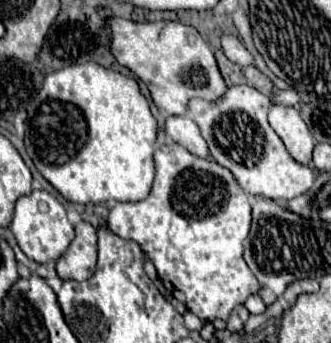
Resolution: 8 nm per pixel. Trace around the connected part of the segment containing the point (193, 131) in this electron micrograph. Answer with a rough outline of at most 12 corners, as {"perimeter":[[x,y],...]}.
{"perimeter":[[168,116],[166,134],[196,156],[208,148],[192,118]]}

